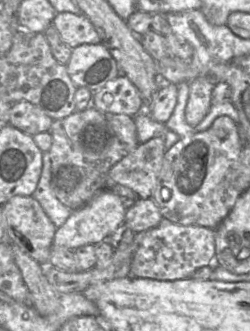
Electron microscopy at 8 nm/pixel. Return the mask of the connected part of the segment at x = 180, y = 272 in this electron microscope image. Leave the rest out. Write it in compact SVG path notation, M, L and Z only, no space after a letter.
M163 219L156 227L142 234L131 262L130 276L160 281L185 279L198 268L208 266L214 257L215 229L178 225Z

